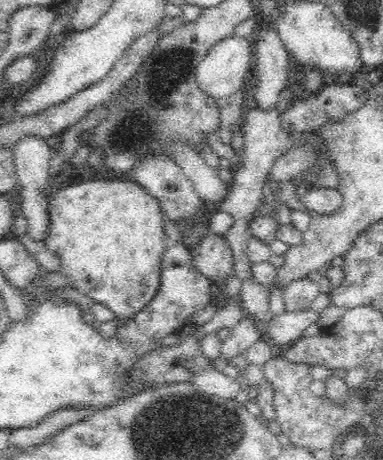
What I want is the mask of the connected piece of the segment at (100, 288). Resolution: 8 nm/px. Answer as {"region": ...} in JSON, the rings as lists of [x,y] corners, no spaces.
{"region":[[[102,175],[94,180],[82,180],[79,184],[72,184],[62,190],[58,188],[51,188],[53,190],[50,195],[48,209],[49,209],[49,228],[48,237],[42,241],[44,247],[59,259],[59,269],[56,270],[58,274],[64,276],[69,283],[67,286],[78,291],[80,294],[92,299],[92,304],[102,304],[106,306],[112,315],[114,321],[122,319],[128,320],[138,314],[142,308],[148,306],[154,299],[154,296],[159,292],[160,278],[161,278],[161,262],[163,260],[166,246],[163,245],[164,233],[164,217],[161,213],[161,207],[158,204],[156,197],[150,196],[144,187],[140,186],[133,178],[128,180],[110,180],[104,178]]]}

